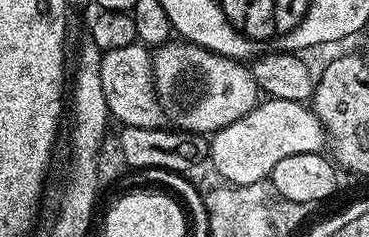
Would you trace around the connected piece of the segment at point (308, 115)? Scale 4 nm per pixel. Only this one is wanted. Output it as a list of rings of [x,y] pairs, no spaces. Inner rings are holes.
[[[266,98],[239,117],[239,121],[231,121],[231,125],[212,132],[208,158],[226,184],[251,185],[268,180],[283,157],[295,157],[295,153],[321,153],[326,147],[326,129],[312,106]]]

